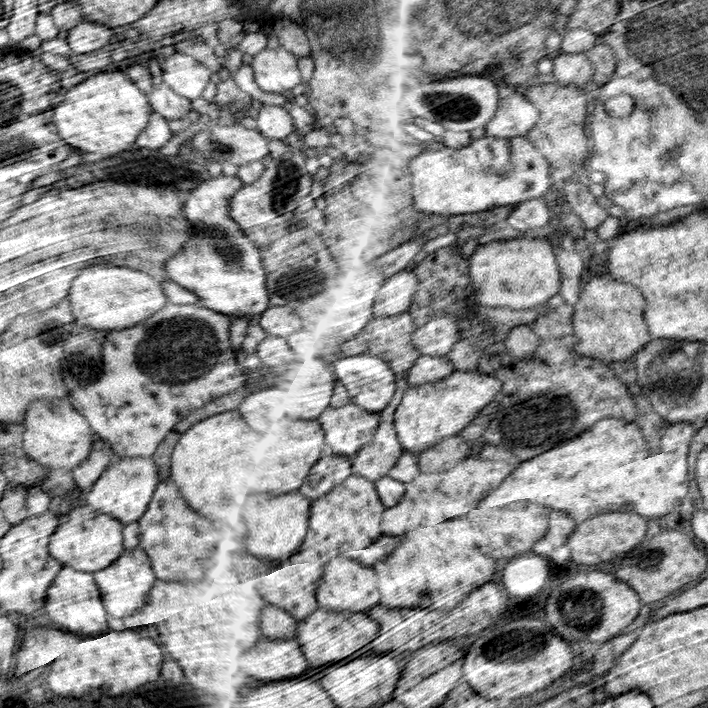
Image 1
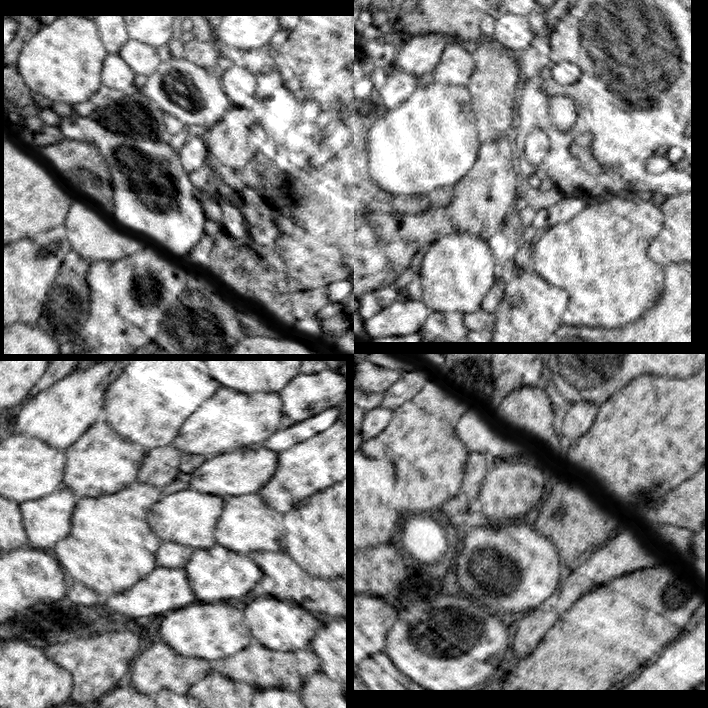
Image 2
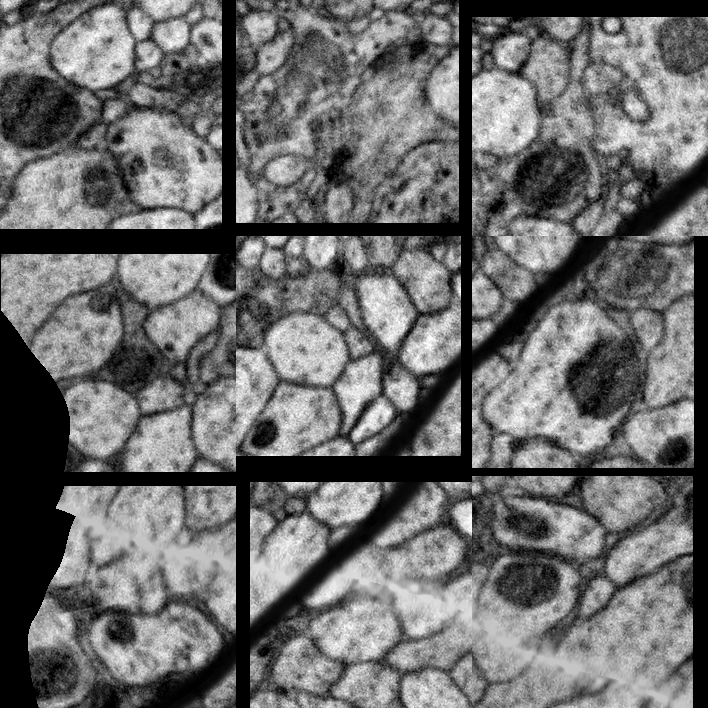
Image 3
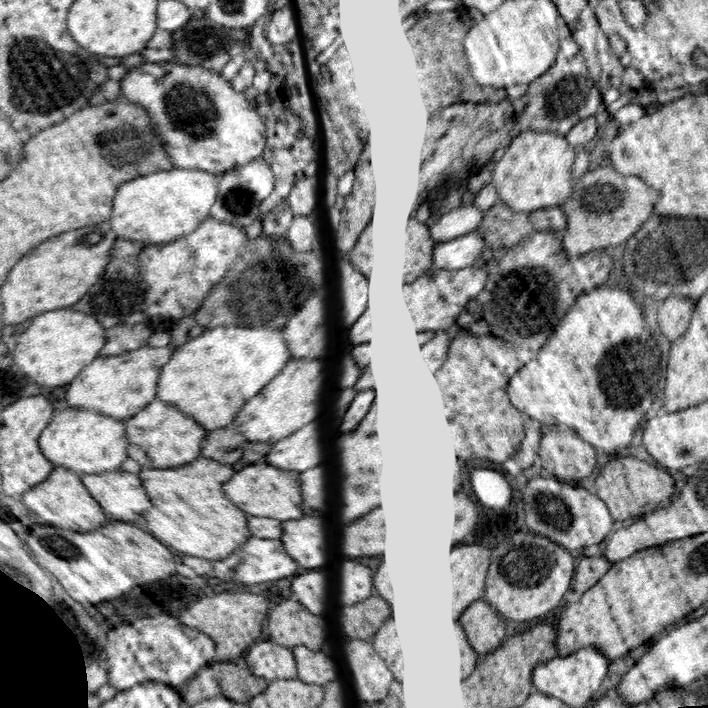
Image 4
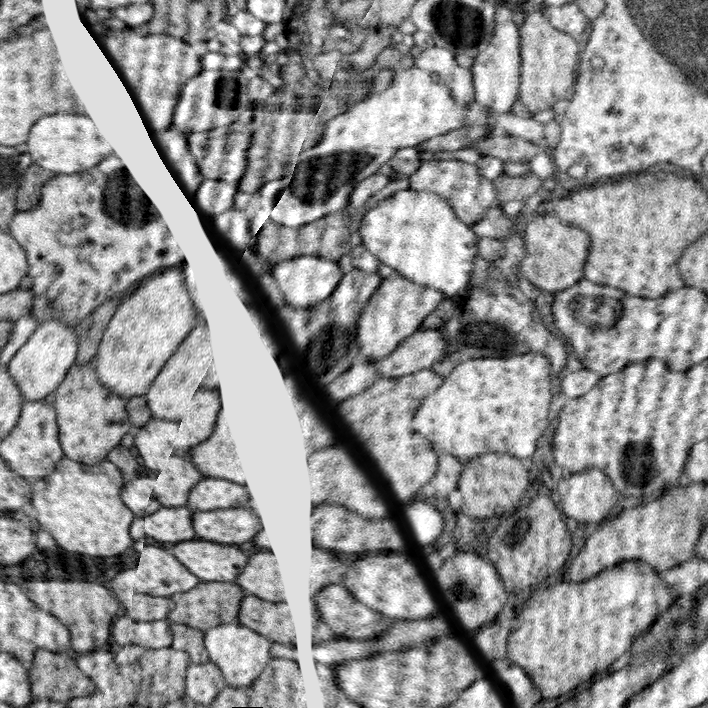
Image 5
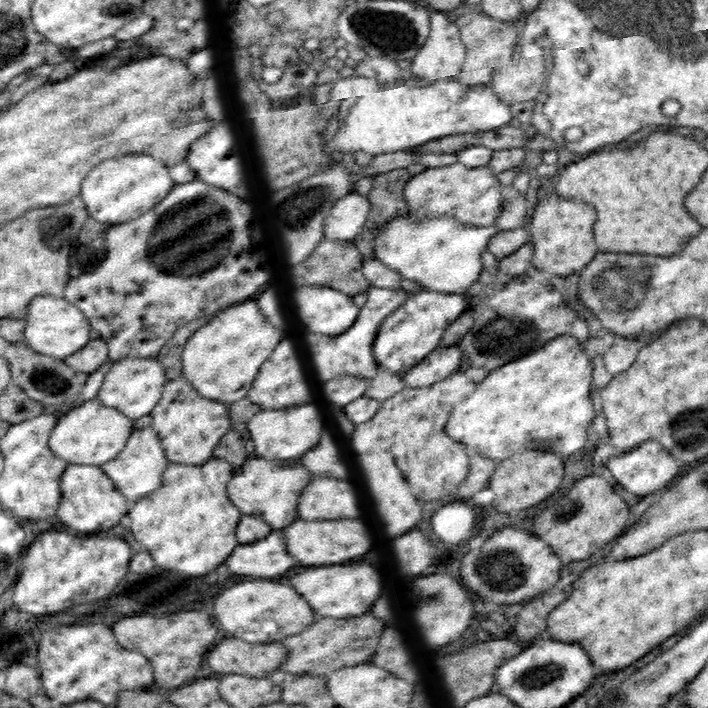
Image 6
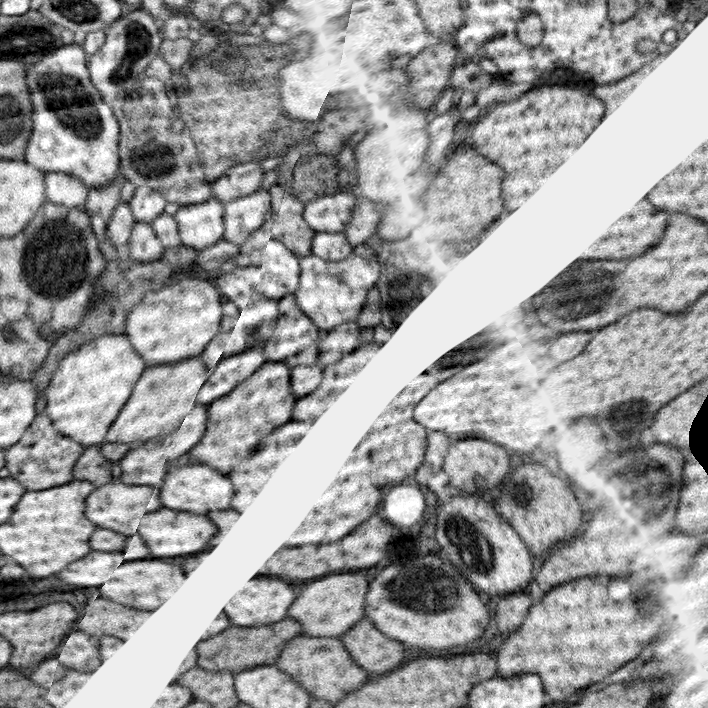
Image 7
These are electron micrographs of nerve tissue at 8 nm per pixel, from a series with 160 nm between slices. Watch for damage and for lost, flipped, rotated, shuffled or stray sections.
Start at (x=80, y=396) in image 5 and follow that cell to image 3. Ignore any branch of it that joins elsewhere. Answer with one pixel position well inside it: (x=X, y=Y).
(x=215, y=493)

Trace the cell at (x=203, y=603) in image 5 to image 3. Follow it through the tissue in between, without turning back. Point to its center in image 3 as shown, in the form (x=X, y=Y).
(x=442, y=652)

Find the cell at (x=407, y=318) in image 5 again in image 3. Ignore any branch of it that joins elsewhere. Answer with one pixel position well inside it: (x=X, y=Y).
(x=445, y=340)

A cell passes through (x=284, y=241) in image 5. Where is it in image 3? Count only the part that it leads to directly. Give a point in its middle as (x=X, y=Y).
(x=429, y=283)

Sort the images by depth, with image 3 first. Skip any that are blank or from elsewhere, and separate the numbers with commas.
3, 4, 2, 7, 1, 6, 5

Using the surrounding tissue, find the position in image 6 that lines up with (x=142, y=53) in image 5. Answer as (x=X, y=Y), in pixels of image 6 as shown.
(x=135, y=78)

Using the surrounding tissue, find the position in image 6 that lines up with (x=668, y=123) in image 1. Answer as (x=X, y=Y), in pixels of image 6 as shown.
(x=626, y=52)

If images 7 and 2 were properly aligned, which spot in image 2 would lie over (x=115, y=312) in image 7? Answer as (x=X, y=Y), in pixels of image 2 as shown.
(x=206, y=346)

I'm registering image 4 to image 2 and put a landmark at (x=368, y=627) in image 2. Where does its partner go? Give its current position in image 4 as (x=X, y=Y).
(x=459, y=580)

